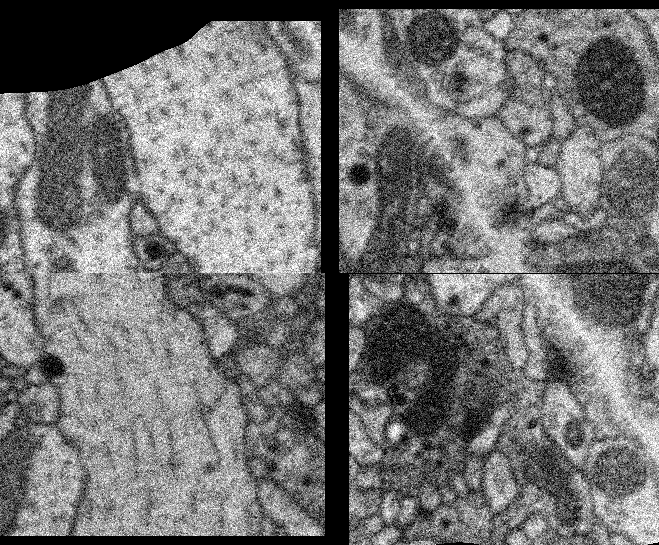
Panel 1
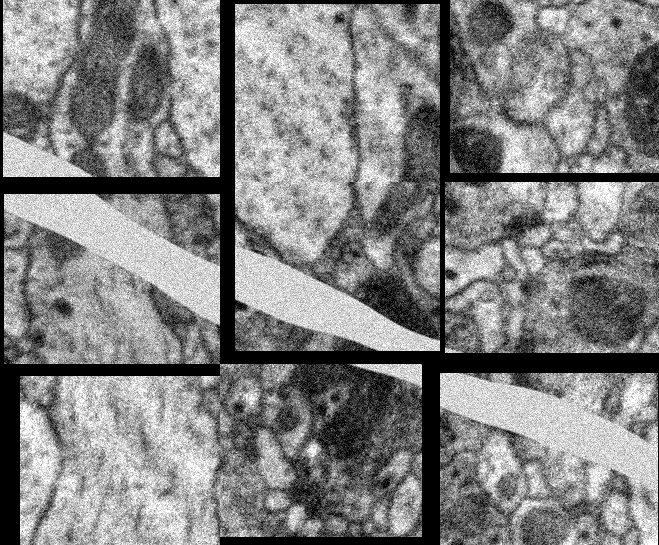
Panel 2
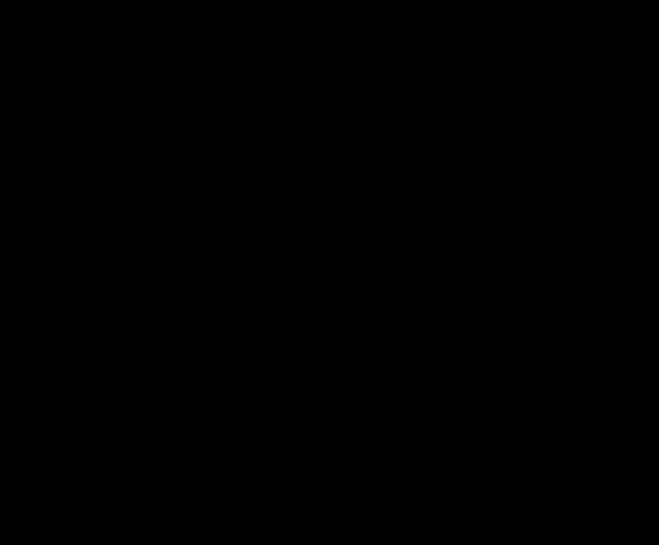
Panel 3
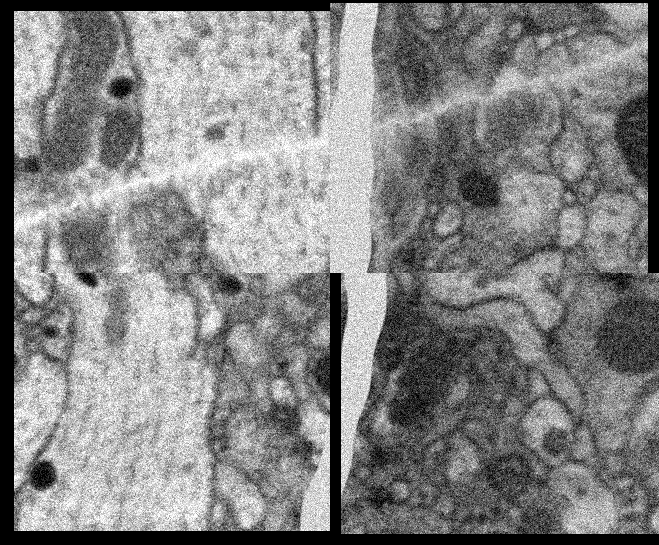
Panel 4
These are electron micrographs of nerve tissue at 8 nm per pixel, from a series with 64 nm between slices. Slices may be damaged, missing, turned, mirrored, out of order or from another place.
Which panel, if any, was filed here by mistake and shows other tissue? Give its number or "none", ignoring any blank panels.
none

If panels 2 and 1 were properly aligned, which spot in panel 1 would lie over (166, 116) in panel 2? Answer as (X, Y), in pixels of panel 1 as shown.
(134, 201)

